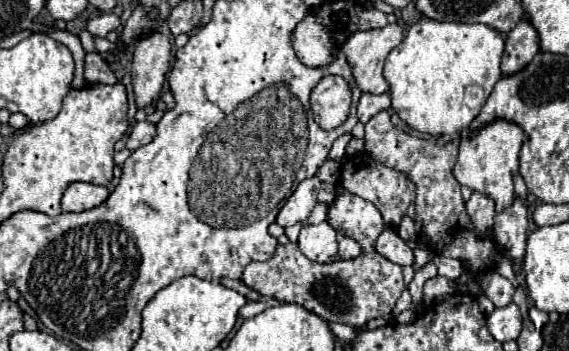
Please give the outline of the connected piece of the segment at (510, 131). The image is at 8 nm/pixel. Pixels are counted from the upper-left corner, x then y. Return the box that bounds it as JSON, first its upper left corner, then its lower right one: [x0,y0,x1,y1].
[453,119,527,213]

